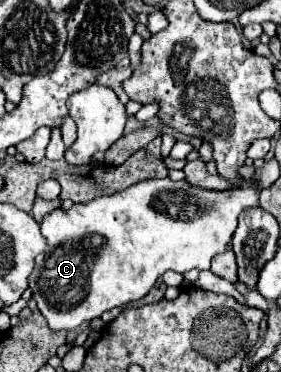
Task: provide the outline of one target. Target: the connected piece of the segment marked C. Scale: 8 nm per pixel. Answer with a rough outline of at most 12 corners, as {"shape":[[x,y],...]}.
{"shape":[[144,179],[54,209],[28,283],[52,331],[210,269],[256,205]]}

